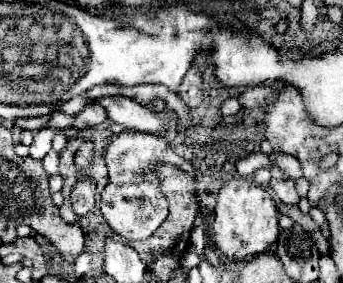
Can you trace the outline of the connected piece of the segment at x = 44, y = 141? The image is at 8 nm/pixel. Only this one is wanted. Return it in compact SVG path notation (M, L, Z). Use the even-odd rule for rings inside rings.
M46 128L46 130L40 130L40 134L34 138L32 146L30 146L30 158L34 160L42 160L48 152L50 152L50 142L52 142L52 136L54 136L54 130L52 128Z

